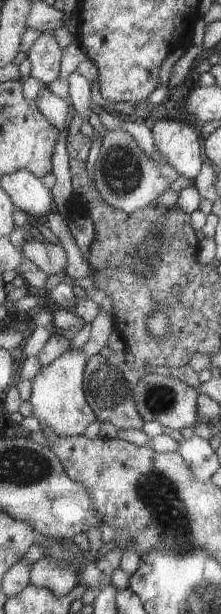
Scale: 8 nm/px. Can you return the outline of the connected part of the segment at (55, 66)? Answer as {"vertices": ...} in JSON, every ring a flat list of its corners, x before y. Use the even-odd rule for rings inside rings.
{"vertices":[[43,33,28,53,32,64,30,76,45,85,55,82,62,74,64,50,55,36]]}

